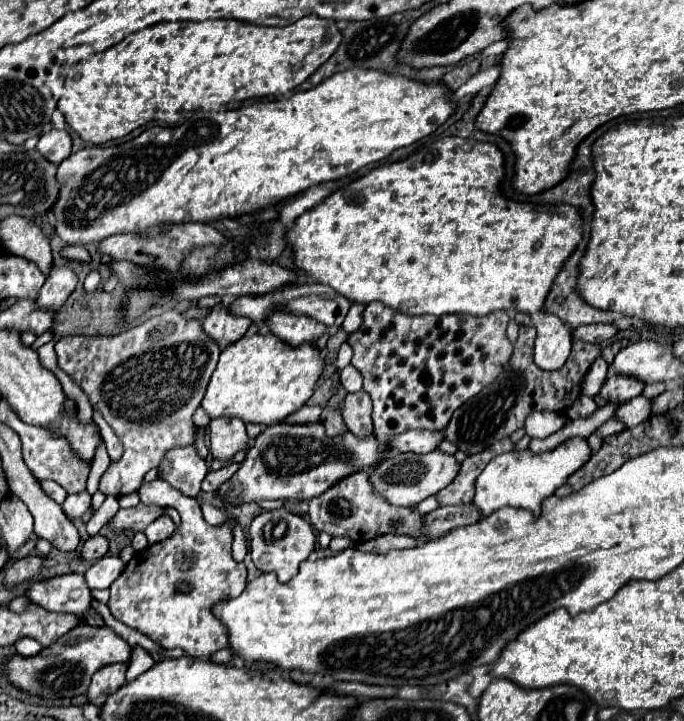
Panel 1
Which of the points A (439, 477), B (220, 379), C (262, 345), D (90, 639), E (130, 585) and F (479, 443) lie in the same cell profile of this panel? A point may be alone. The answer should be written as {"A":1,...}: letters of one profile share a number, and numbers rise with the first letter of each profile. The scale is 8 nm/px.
{"A":1,"B":2,"C":2,"D":3,"E":4,"F":5}

